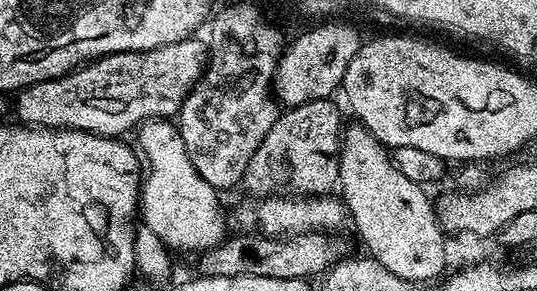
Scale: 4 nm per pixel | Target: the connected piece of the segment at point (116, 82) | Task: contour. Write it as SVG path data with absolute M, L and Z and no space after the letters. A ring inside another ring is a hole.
M193 39L157 45L155 49L99 57L75 69L73 73L26 86L17 94L17 120L24 125L43 125L46 129L79 129L85 133L99 133L101 137L118 139L126 135L122 133L128 132L130 128L131 132L143 121L173 118L182 108L188 94L202 81L207 60L208 50Z

